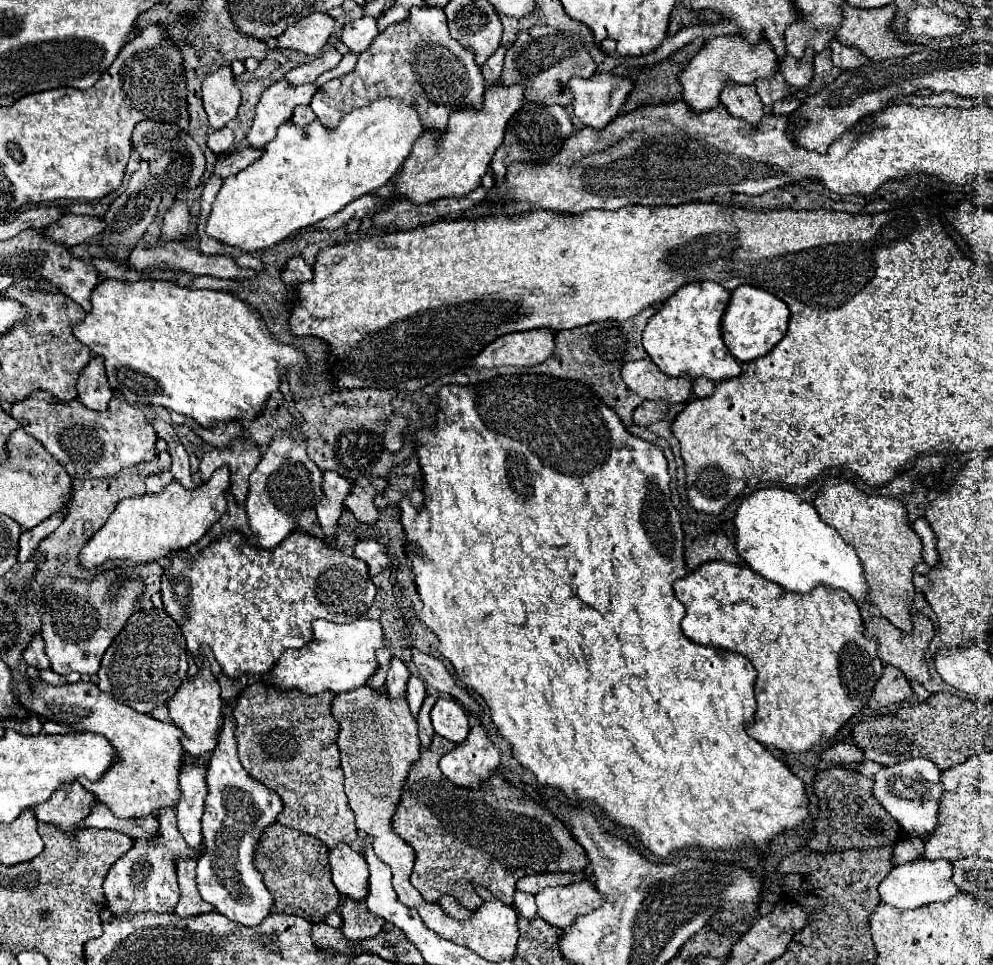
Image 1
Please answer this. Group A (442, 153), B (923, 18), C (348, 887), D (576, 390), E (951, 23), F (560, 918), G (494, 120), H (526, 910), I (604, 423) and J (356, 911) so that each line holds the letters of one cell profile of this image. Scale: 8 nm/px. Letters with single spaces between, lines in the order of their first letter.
A G
B E
C
D I
F
H
J

